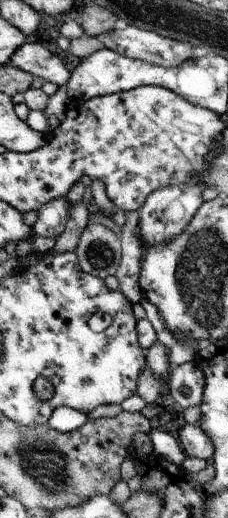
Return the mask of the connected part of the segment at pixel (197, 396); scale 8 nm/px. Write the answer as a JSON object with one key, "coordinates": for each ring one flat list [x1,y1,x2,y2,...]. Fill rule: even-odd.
{"coordinates":[[196,361,172,367,168,385,170,394,184,410,202,404,205,378]]}

